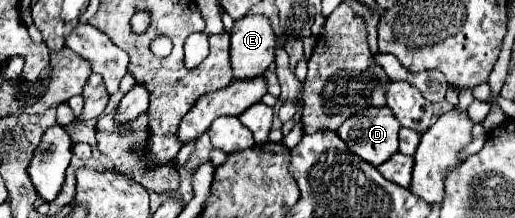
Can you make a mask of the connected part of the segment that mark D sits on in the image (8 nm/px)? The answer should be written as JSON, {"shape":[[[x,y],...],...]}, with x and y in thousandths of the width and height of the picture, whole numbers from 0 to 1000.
{"shape":[[[711,495],[680,532],[656,596],[672,670],[722,761],[738,761],[773,697],[777,569],[757,495]]]}

